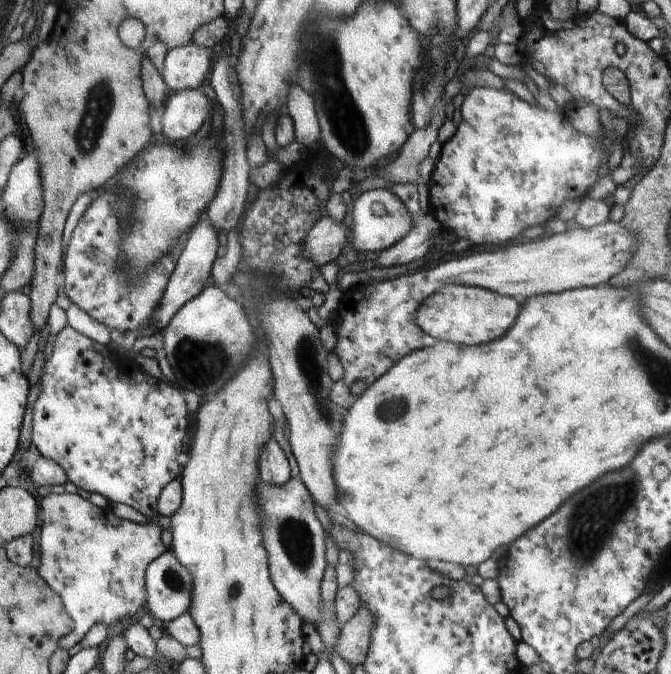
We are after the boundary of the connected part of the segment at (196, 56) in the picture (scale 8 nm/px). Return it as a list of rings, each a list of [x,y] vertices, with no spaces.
[[[193,43],[172,49],[165,66],[170,90],[200,88],[204,76],[210,71],[213,56],[211,48],[201,48]]]

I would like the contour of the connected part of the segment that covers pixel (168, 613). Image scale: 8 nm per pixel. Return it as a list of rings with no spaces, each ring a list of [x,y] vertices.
[[[173,549],[150,566],[147,590],[150,612],[166,624],[191,610],[194,590],[192,572],[177,558]]]

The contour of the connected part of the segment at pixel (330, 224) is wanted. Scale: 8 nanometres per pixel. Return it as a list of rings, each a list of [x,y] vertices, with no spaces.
[[[328,214],[316,220],[302,242],[301,246],[305,247],[302,259],[317,266],[336,260],[350,234],[347,221],[348,219],[339,224]]]

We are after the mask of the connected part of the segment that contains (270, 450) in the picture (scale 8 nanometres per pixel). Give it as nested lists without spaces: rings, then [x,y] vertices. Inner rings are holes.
[[[280,436],[278,442],[270,442],[270,446],[266,446],[266,454],[262,454],[262,481],[270,485],[284,485],[292,480],[289,462],[285,456],[286,447]]]

